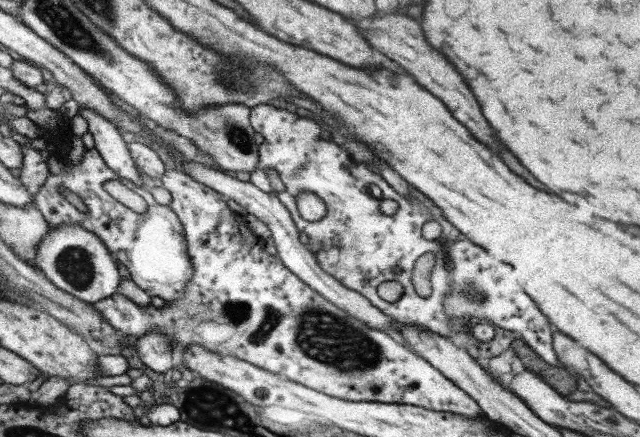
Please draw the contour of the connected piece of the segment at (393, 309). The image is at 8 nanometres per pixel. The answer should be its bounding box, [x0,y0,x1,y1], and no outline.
[250,105,474,339]

